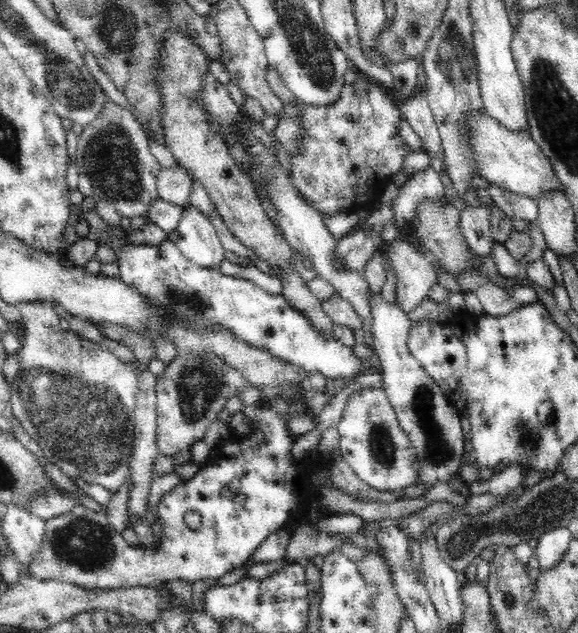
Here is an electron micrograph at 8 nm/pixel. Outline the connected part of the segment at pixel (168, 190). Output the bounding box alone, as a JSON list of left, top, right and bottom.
[158,166,196,206]

